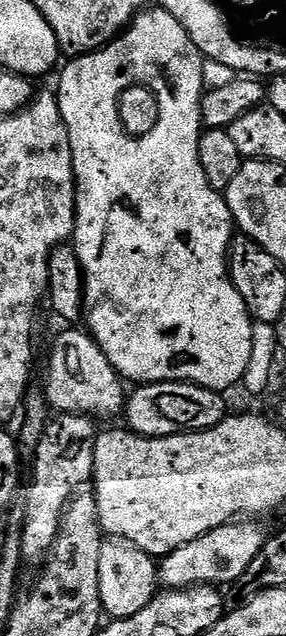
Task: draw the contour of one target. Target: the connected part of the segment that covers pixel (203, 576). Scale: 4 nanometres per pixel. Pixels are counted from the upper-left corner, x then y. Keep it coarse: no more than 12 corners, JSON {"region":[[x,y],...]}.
{"region":[[231,522],[161,557],[166,590],[229,586],[266,545]]}

